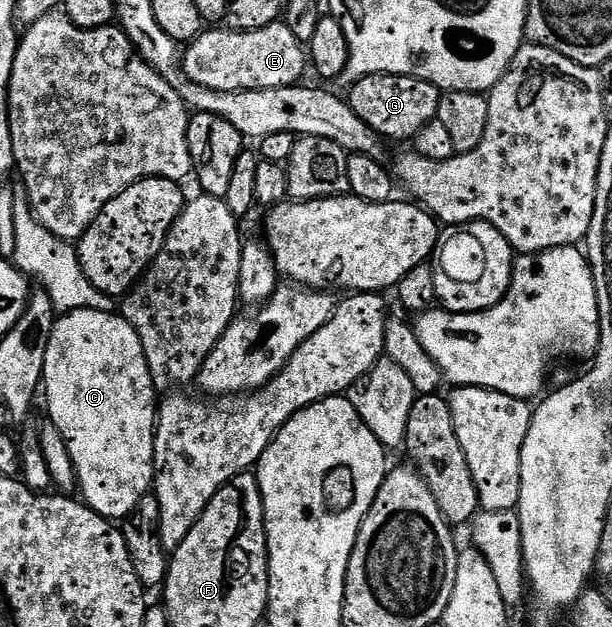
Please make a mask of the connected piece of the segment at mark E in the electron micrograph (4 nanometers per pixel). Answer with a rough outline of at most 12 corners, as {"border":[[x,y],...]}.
{"border":[[282,20],[210,28],[185,47],[185,81],[220,93],[297,86],[304,43]]}

